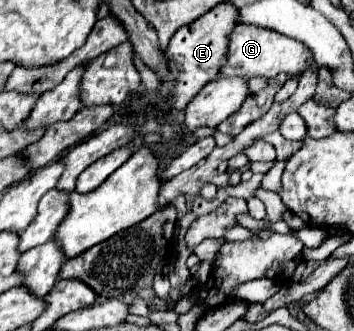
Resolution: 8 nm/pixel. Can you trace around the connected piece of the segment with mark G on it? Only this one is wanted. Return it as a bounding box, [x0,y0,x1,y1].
[220,25,312,79]

